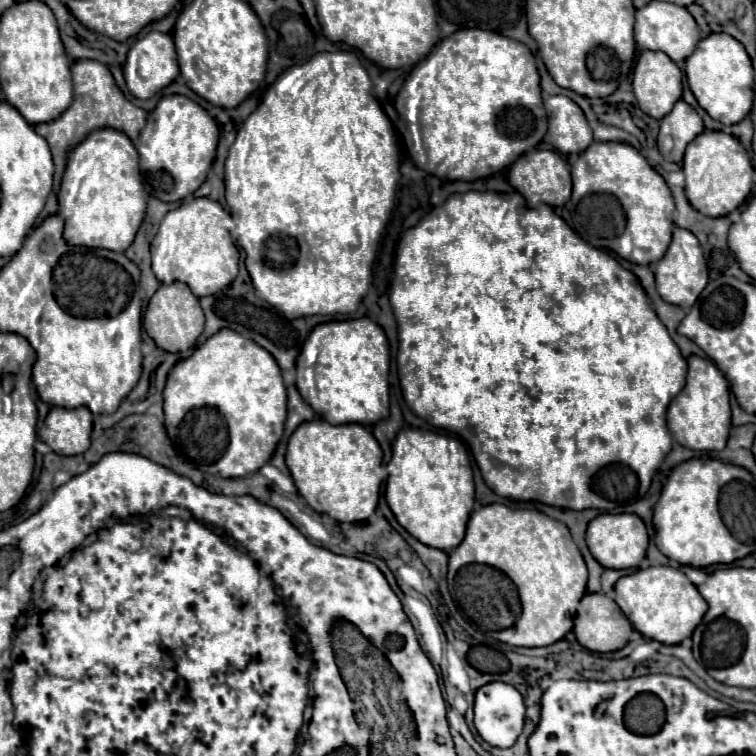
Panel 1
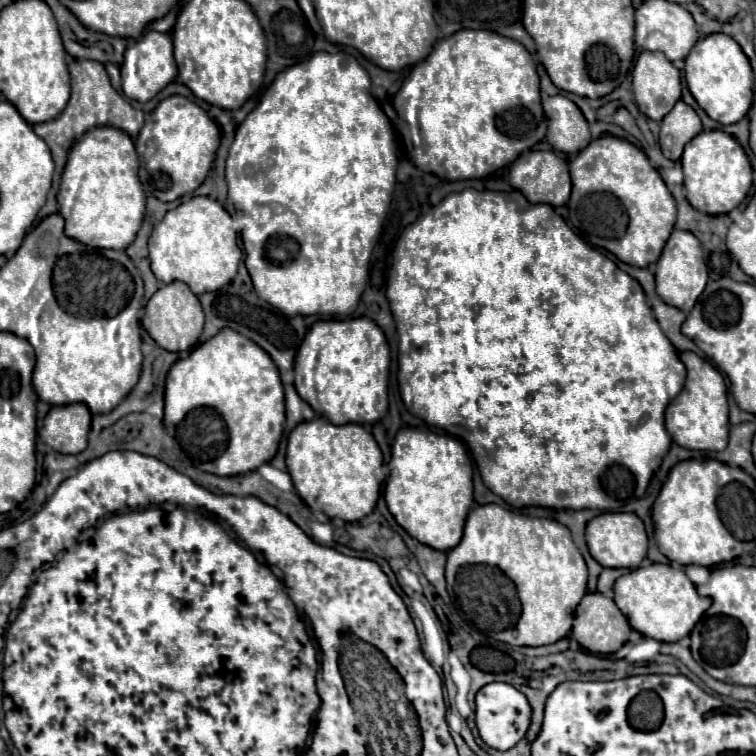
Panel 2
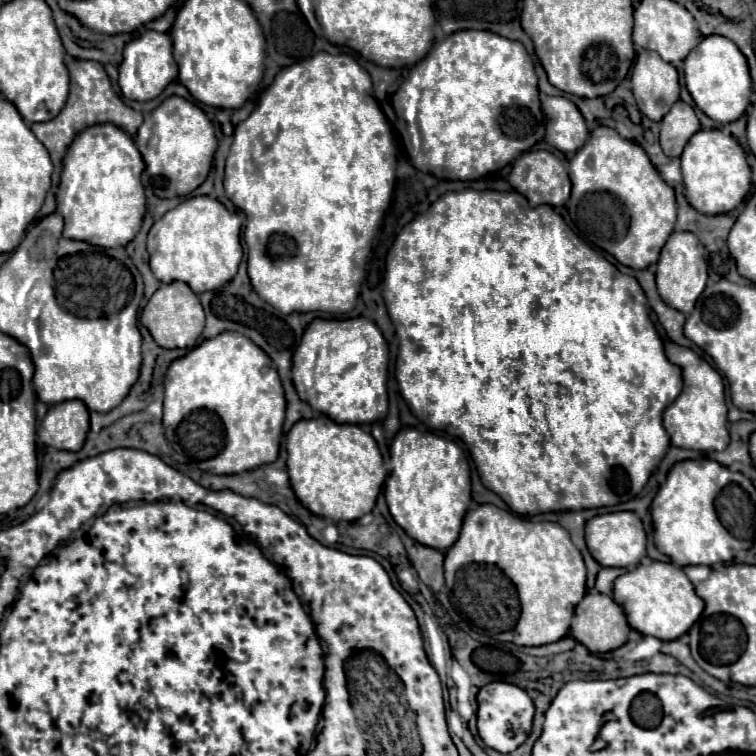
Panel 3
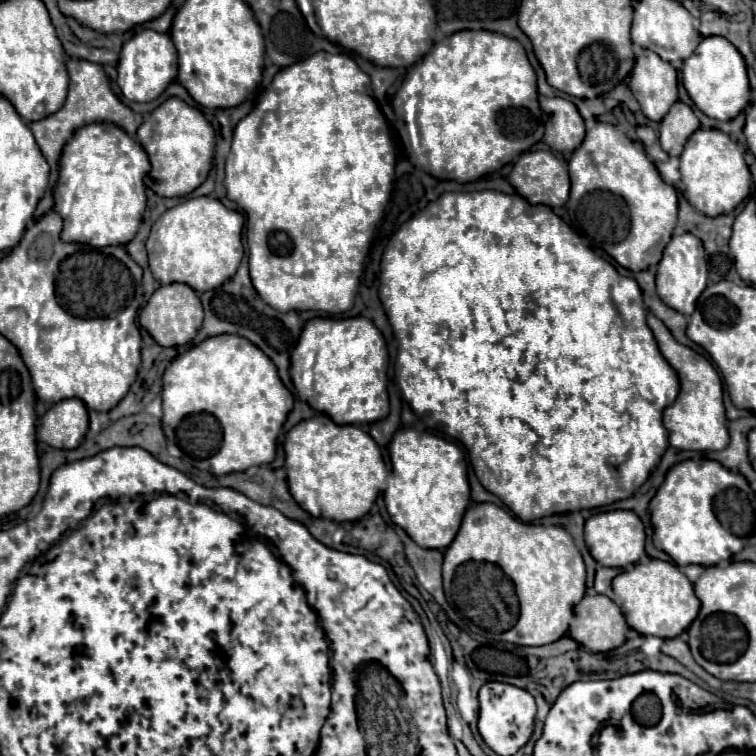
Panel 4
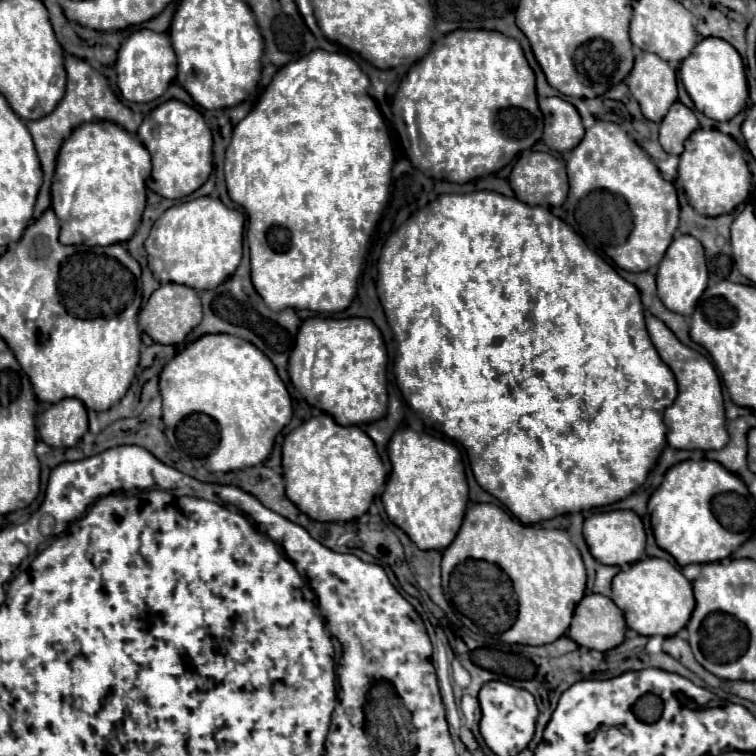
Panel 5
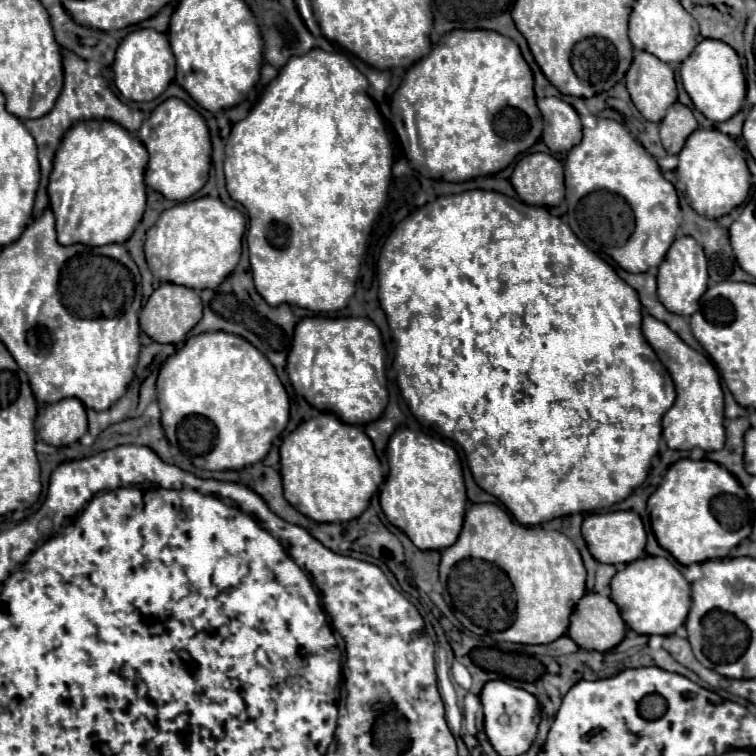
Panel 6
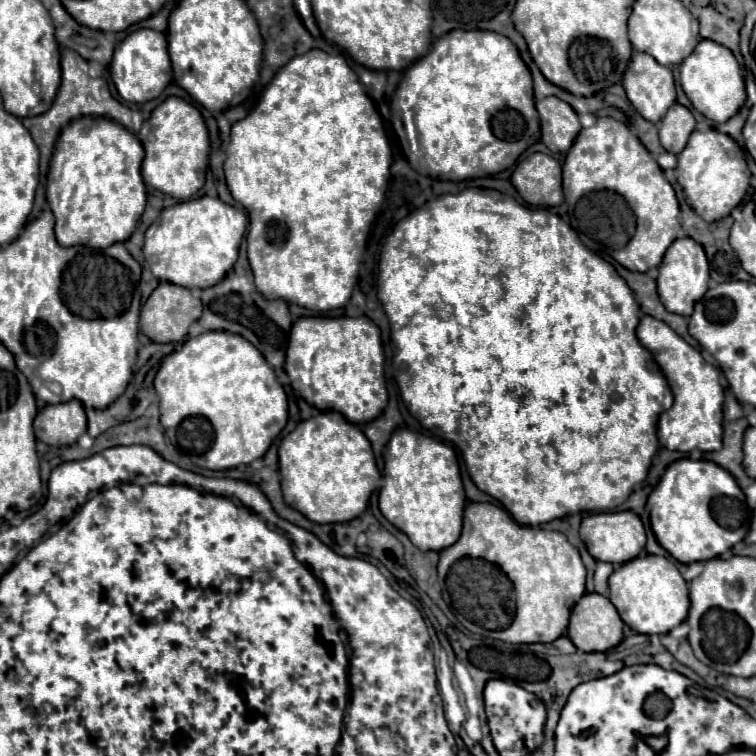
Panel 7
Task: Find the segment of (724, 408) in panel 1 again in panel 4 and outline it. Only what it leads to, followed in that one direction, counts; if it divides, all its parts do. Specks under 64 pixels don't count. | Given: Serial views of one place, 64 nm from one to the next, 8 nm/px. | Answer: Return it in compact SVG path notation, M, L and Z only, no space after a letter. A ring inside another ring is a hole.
M648 312L648 326L652 328L662 356L674 366L680 378L680 394L664 410L664 426L670 436L670 446L680 448L680 450L700 450L700 452L710 452L710 450L724 450L728 446L728 428L726 428L726 412L724 412L724 392L722 392L722 380L714 366L698 352L694 352L688 346L678 344L668 328Z

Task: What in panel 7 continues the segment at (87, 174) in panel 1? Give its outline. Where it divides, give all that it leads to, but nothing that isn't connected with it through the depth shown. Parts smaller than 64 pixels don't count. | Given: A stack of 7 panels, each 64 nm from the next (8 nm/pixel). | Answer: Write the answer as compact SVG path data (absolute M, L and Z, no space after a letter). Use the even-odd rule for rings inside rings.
M84 116L72 120L62 130L46 178L46 200L56 218L56 240L60 246L82 244L90 248L107 248L132 236L147 203L147 191L140 174L142 160L144 148L140 140L114 120Z

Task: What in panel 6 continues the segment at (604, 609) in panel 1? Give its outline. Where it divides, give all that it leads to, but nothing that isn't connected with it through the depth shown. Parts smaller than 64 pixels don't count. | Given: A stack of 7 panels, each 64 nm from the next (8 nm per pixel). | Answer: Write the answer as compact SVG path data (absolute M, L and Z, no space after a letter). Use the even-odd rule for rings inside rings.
M588 592L580 598L568 628L568 636L580 648L598 652L618 646L624 638L624 632L626 624L616 604L610 598L594 592Z

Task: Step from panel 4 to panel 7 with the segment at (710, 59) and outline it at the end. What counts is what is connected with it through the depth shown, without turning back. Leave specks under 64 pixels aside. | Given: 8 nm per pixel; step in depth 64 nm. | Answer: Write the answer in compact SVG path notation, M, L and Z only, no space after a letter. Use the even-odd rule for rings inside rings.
M700 40L694 52L680 64L680 84L692 106L714 122L726 122L732 118L746 100L744 78L738 60L726 46L714 40Z

